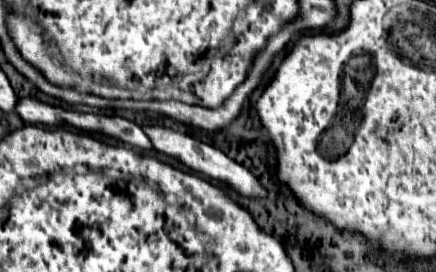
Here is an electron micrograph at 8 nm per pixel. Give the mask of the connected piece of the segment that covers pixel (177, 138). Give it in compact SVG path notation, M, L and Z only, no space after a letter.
M152 124L152 126L142 126L142 130L146 132L146 136L150 138L154 150L162 152L162 154L168 154L168 156L174 156L178 158L180 162L184 162L188 168L196 170L196 172L202 172L214 180L222 180L226 184L230 184L232 188L236 188L240 194L244 196L254 196L254 198L266 198L268 192L262 188L262 184L252 176L250 170L246 170L244 166L240 166L238 162L234 162L232 158L228 158L224 152L220 152L218 148L212 148L210 144L198 140L198 138L192 138L190 134L182 134L182 132L176 132L176 130L170 130L170 128L164 128L164 126L158 126L158 124Z

